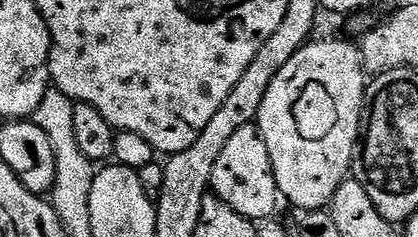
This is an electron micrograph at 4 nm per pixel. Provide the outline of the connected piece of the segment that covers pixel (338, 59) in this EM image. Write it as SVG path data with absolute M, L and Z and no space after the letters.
M312 39L300 47L297 55L277 71L277 79L269 83L257 128L273 167L280 194L287 197L299 211L319 211L330 206L333 195L342 181L348 180L351 160L359 134L359 120L363 110L365 70L358 48L347 41L318 41Z

